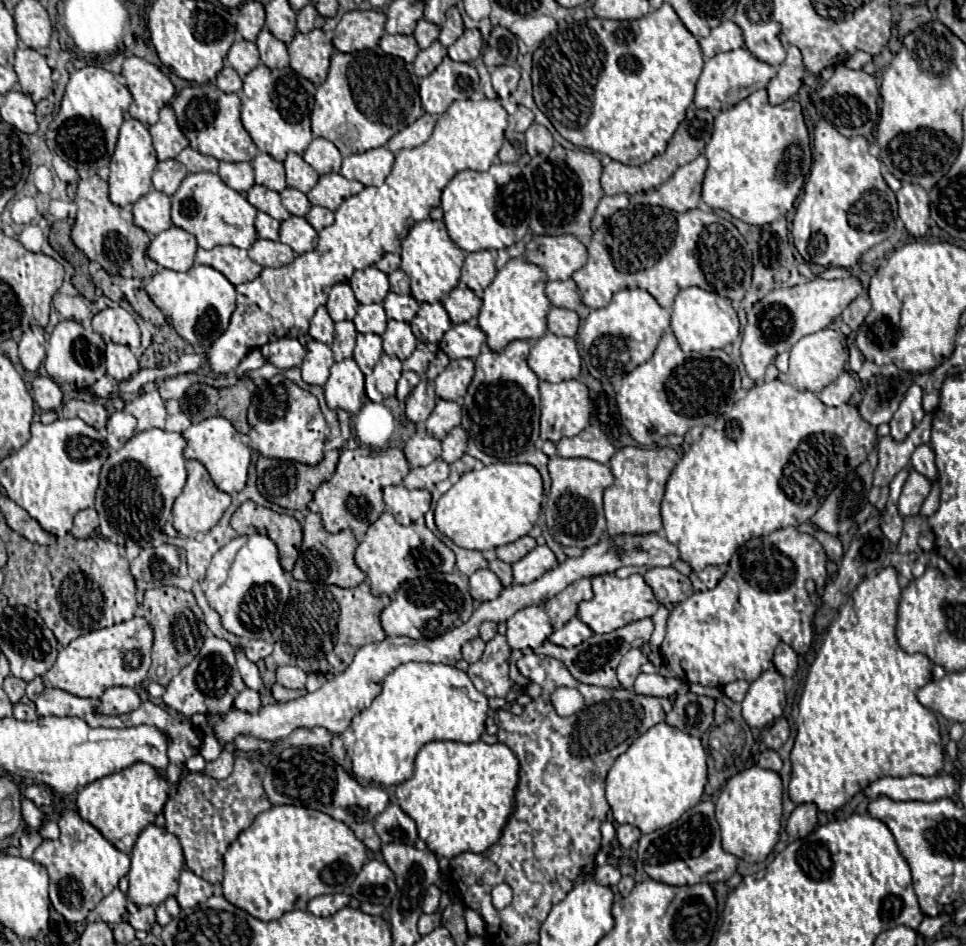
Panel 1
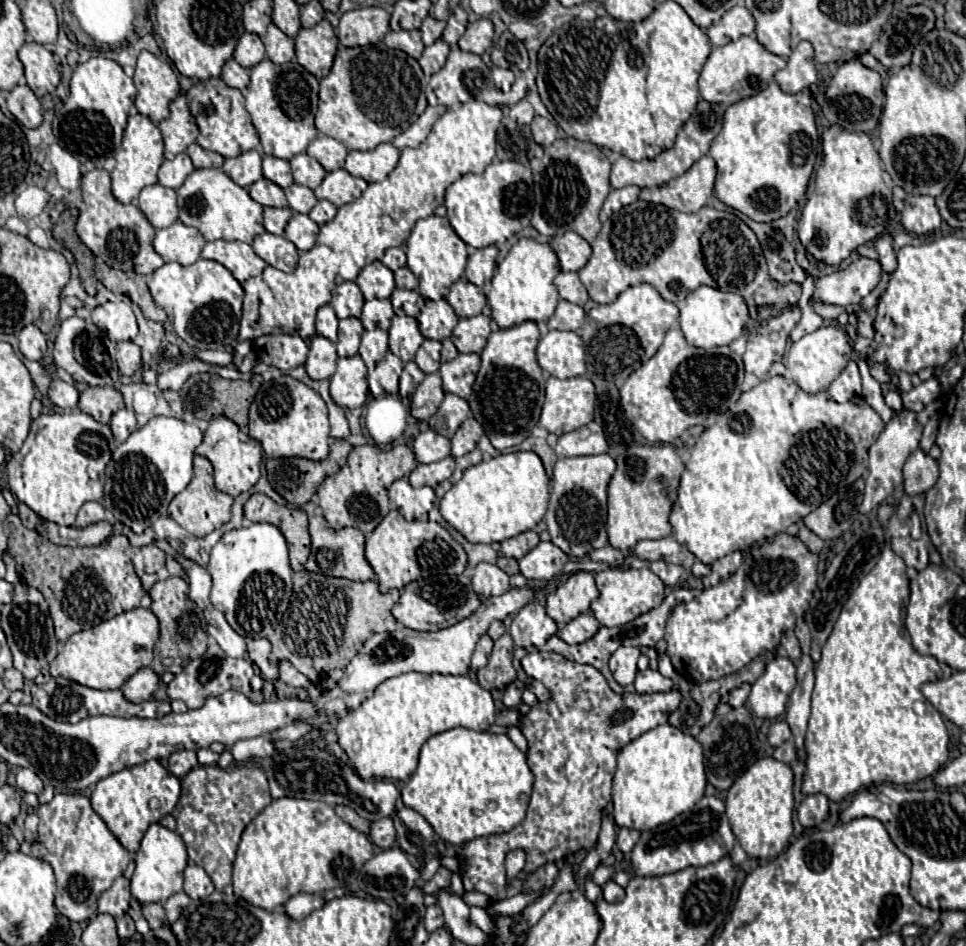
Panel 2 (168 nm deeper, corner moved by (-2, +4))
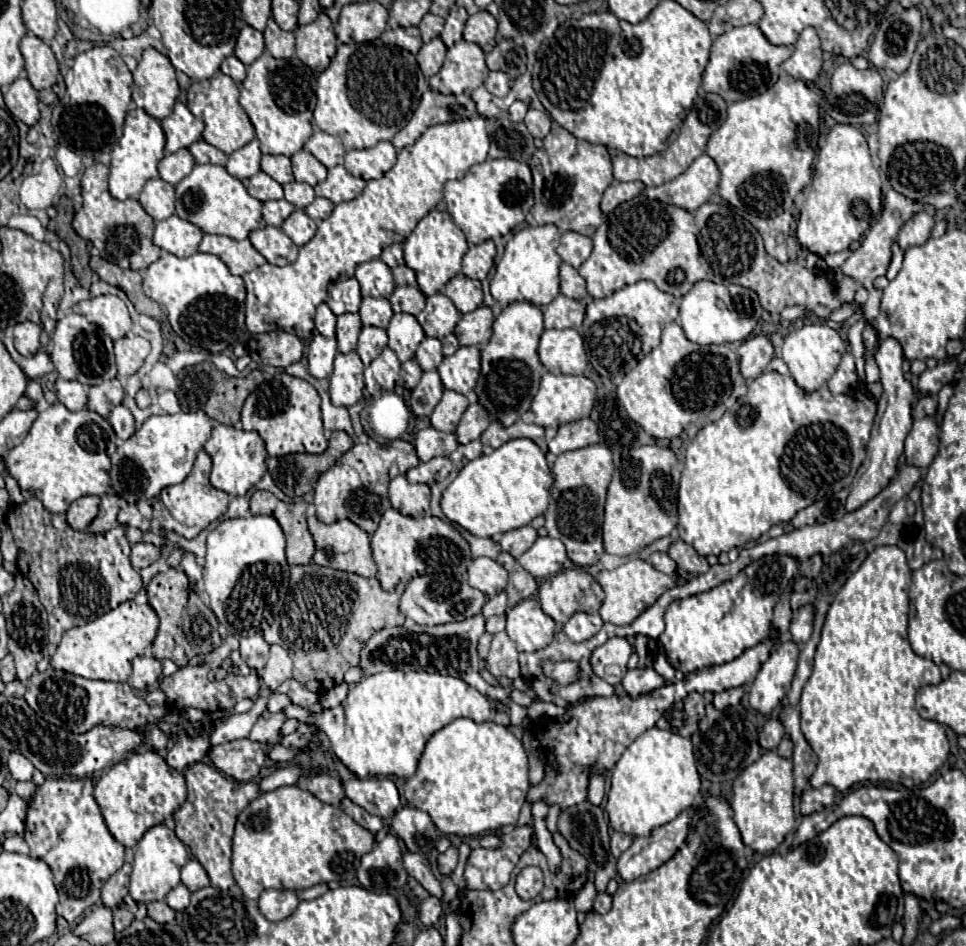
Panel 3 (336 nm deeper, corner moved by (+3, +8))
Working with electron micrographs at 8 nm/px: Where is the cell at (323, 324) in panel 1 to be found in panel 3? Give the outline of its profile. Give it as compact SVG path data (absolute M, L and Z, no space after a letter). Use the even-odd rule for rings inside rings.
M327 304L317 306L317 316L315 316L315 328L325 336L325 338L335 338L335 314Z

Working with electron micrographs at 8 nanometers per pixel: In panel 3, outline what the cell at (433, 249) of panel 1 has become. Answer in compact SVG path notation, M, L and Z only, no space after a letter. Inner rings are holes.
M431 210L411 232L411 236L403 242L405 252L405 264L415 270L417 284L425 296L433 296L437 292L443 292L447 282L461 272L461 260L467 252L467 240L461 228L453 222L449 212Z

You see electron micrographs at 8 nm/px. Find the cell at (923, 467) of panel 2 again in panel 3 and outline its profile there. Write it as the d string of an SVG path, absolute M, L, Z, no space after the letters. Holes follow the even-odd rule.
M937 414L925 416L913 422L913 428L905 440L905 458L907 464L927 468L939 448L939 422Z

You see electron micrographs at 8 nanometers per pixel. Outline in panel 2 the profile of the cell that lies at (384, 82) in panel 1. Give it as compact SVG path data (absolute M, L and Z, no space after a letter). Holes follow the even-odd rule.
M340 44L330 74L320 80L316 128L340 140L348 150L372 150L382 142L390 142L412 124L420 78L404 52L388 50L382 54L372 46L346 48Z

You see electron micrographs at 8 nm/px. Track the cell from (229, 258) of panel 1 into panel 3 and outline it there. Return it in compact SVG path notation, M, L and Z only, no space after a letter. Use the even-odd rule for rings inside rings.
M205 234L199 246L201 252L209 252L219 256L227 268L231 270L231 274L243 276L251 270L255 270L257 266L265 264L267 260L253 248L253 244L249 240L233 240L227 236L215 236L215 234Z

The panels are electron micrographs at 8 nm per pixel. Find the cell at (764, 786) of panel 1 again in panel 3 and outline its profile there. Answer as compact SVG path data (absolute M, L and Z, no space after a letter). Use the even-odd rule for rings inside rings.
M765 752L757 762L747 766L733 782L731 806L735 812L735 824L743 842L759 854L777 850L785 836L795 826L793 812L793 762L781 758L777 752Z

